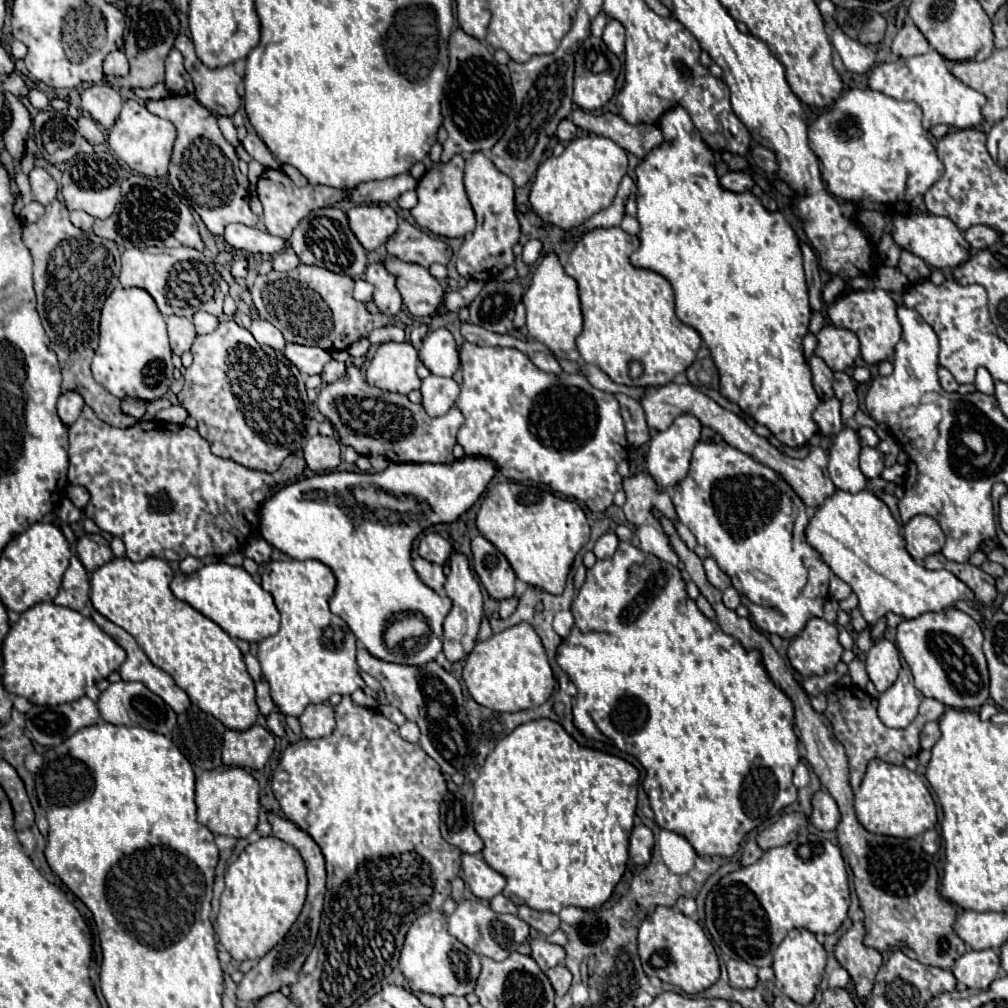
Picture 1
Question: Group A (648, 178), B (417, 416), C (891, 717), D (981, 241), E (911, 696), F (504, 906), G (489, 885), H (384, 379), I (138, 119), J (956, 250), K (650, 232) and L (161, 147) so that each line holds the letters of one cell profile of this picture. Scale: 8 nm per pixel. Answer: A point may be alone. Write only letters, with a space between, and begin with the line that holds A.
A K
B
C E
D
F
G
H
I L
J

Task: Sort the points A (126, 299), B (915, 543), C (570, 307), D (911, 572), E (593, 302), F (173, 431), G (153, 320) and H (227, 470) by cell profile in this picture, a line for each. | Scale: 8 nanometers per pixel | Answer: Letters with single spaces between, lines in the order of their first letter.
A G
B
C
D
E
F H

